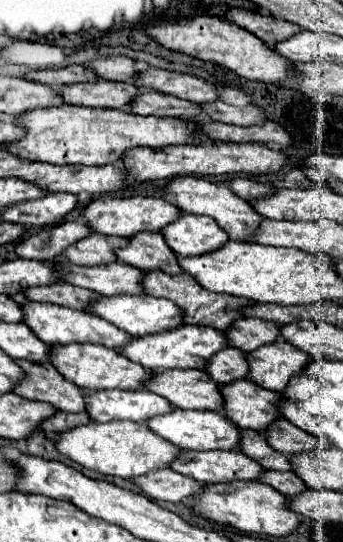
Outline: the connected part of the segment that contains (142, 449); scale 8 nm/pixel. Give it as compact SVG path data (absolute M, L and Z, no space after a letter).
M92 421L88 425L74 427L72 431L60 433L56 449L86 469L104 475L116 475L122 479L134 479L150 471L170 467L170 463L184 451L178 445L172 445L164 437L156 435L146 423L134 423L134 421L112 421L112 423Z

